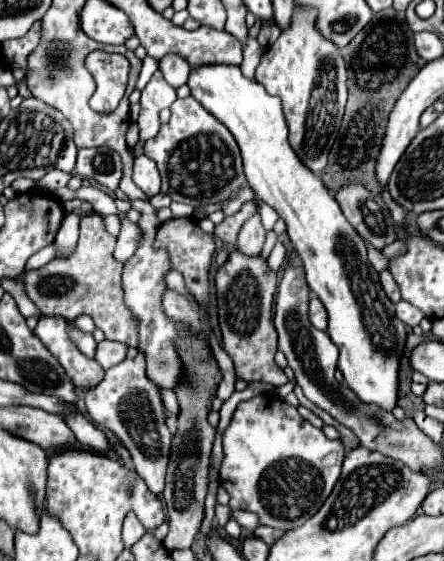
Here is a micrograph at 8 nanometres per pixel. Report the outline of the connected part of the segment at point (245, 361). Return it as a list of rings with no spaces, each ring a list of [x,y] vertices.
[[[258,201],[244,203],[236,215],[224,217],[222,223],[216,225],[214,237],[222,239],[232,247],[228,261],[216,271],[216,303],[218,303],[218,325],[222,333],[222,347],[230,355],[236,367],[236,375],[244,381],[264,381],[274,387],[288,383],[284,371],[274,363],[274,355],[278,351],[278,335],[272,323],[272,301],[278,285],[278,273],[272,271],[262,255],[244,255],[236,249],[236,237],[244,221],[254,215],[258,209]]]

